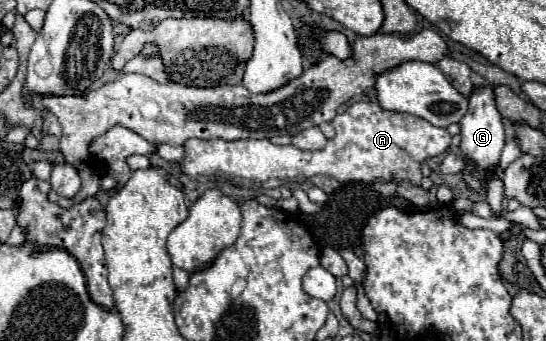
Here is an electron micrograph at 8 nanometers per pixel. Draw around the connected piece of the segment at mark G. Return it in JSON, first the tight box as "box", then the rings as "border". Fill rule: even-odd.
{"box":[460,86,504,168],"border":[[[476,86],[472,96],[470,96],[470,104],[468,104],[468,112],[464,114],[464,118],[460,120],[460,136],[462,136],[462,152],[480,168],[488,168],[498,164],[502,148],[504,148],[504,126],[502,126],[502,116],[496,108],[496,100],[494,100],[494,90],[492,86]]]}

